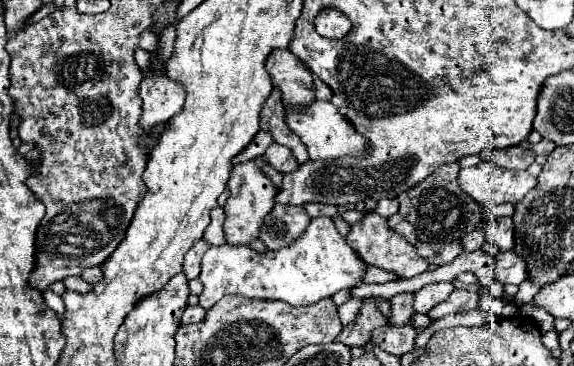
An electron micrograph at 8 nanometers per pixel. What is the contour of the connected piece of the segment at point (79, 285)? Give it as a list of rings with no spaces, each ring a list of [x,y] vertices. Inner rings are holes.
[[[68,276],[66,280],[62,280],[64,282],[64,286],[68,288],[68,290],[76,290],[76,292],[90,292],[92,290],[92,286],[88,284],[88,282],[84,282],[80,276]]]

